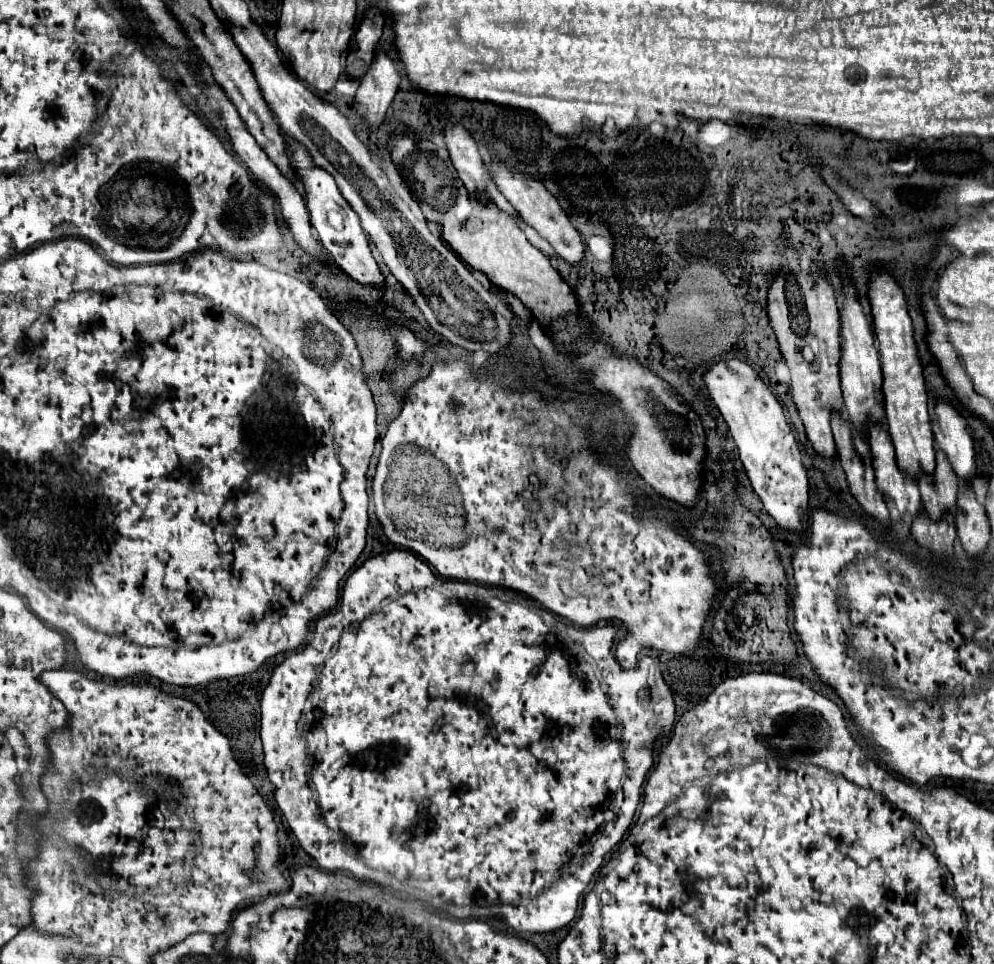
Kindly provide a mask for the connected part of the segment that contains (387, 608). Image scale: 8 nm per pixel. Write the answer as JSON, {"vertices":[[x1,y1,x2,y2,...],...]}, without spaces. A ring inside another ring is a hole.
{"vertices":[[408,550,382,552,378,556,368,558,358,570,354,570,344,582,340,606,330,614,318,618,312,634,312,644,306,644,306,650,292,654,280,666,274,668,272,678,260,698,260,736,264,744,264,766,268,770,270,782,274,784,276,804,284,814,288,826,296,834,304,852,308,852,314,862,326,872,344,870,362,882,374,882,396,894,412,896,424,902,438,902,444,908,460,908,464,912,446,914,452,918,496,920,502,922,508,930,514,930,516,934,542,934,566,928,576,916,578,898,586,890,592,874,598,872,605,856,612,852,628,831,640,802,642,782,646,780,646,774,654,764,654,746,658,740,662,742,664,738,668,738,674,726,674,698,662,678,662,672,658,670,658,660,644,656,638,668,624,670,614,658,614,646,622,638,622,628,618,622,582,630,562,624,546,610,536,612,528,606,488,596,488,592,476,592,476,584,440,580,426,562,422,562],[642,688,650,690,650,702,638,702,636,694]]}

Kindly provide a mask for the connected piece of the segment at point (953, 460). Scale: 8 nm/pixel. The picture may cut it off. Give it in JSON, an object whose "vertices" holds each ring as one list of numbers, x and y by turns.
{"vertices":[[940,402,936,406,936,418,932,426,936,446,942,450,960,478,960,482,968,484,974,478,974,450,972,450,972,438,966,432,966,420,962,414,950,406]]}

